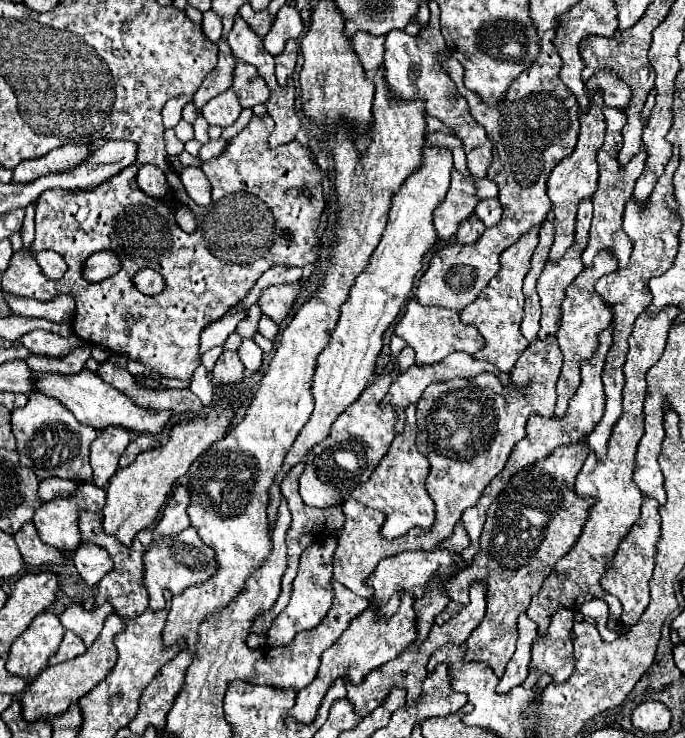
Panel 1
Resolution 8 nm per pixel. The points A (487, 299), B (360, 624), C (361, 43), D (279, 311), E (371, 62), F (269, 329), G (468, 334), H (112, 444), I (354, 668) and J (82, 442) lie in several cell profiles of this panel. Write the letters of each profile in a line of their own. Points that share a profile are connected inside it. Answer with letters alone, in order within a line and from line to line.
A
B I
C E
D
F
G
H
J

